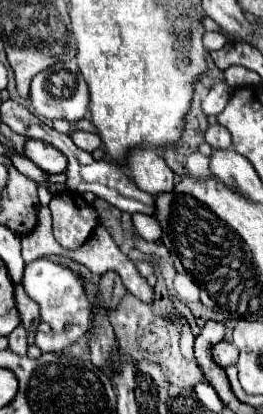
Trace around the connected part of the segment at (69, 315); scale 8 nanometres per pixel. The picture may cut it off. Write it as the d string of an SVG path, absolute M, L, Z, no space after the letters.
M38 259L32 261L30 265L26 265L24 269L24 277L22 277L22 285L26 295L38 303L40 307L40 323L50 325L52 335L42 333L40 329L36 331L34 343L40 347L40 351L44 353L62 353L66 347L74 345L76 341L80 341L82 337L86 337L88 329L90 329L90 303L88 297L84 293L84 285L80 281L80 277L76 273L72 273L72 269L52 263L50 259Z

